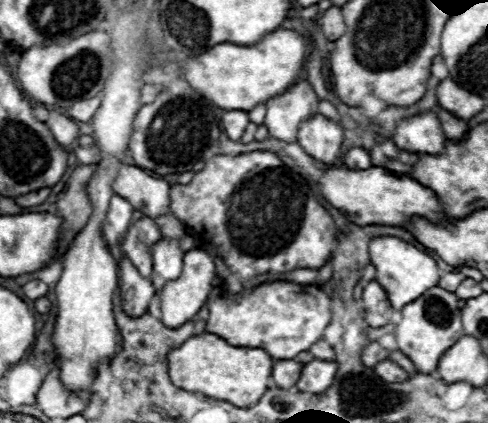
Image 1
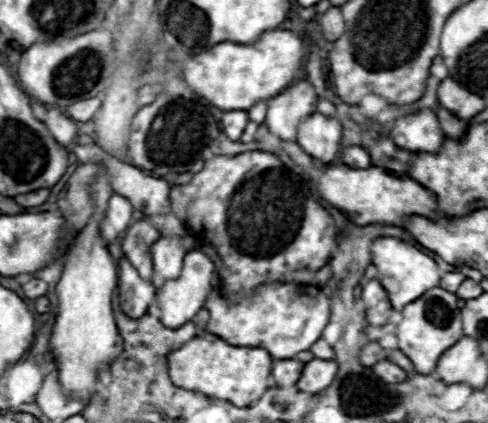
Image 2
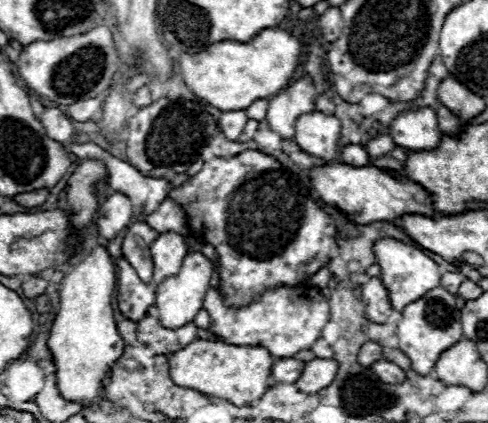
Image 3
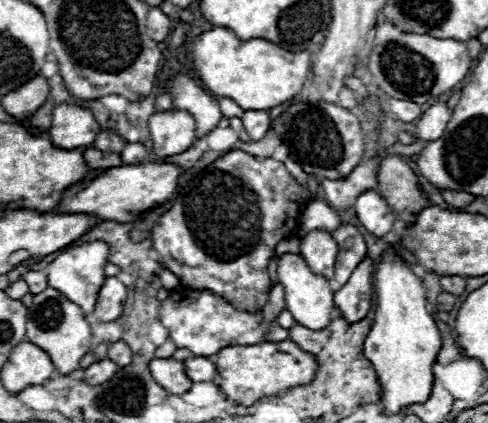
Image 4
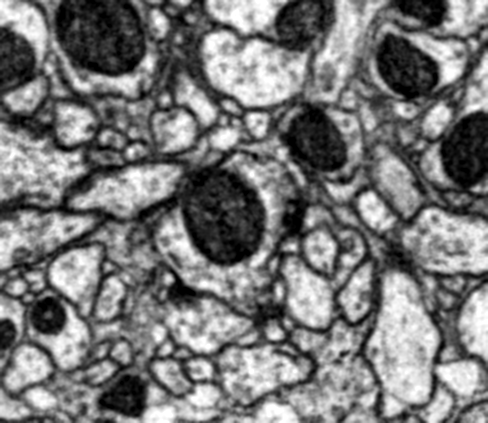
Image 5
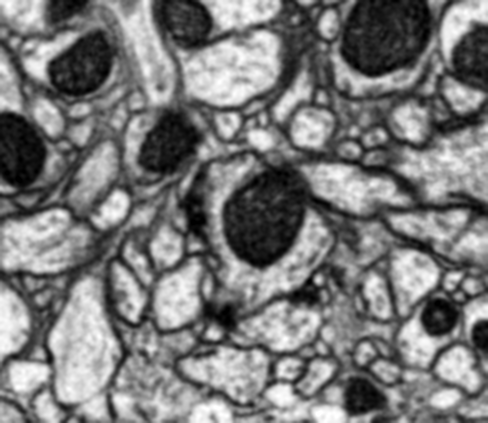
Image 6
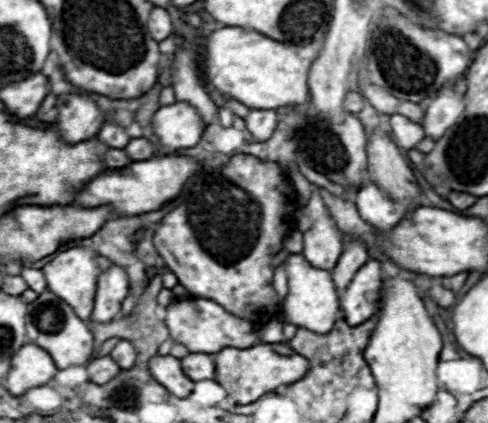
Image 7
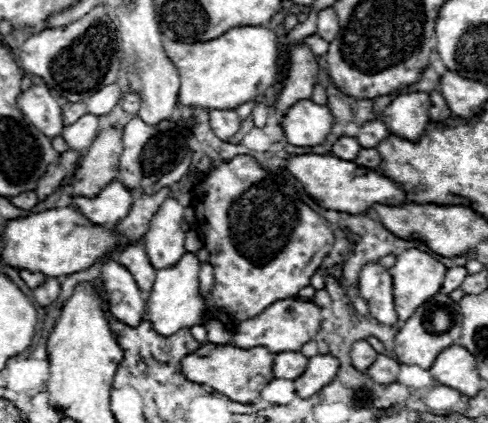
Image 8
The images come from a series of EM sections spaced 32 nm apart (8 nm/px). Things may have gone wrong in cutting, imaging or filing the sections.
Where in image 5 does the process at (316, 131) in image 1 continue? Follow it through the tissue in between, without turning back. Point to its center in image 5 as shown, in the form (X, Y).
(175, 130)

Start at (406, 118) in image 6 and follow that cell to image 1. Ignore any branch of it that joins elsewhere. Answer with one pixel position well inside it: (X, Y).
(422, 135)

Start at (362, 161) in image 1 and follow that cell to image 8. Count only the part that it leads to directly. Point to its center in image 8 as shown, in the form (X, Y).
(347, 148)

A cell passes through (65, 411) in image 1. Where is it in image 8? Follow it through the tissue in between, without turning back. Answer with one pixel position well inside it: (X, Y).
(43, 418)

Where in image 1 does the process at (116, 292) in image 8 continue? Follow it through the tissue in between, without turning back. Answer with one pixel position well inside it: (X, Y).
(137, 293)

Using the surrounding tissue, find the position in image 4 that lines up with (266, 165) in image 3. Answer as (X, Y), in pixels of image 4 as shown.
(221, 165)

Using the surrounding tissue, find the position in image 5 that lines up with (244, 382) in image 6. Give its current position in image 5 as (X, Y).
(243, 382)

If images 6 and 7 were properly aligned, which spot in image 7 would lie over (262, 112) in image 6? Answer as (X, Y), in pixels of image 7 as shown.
(225, 112)

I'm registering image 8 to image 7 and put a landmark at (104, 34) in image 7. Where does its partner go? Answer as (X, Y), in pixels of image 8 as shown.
(383, 34)

